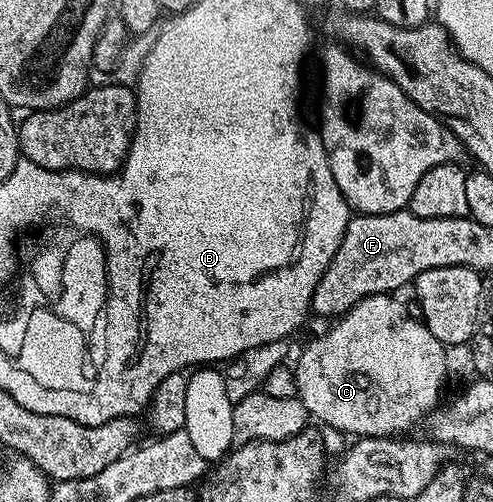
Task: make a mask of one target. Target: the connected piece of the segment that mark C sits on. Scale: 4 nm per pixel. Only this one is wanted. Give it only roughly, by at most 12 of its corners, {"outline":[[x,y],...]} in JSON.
{"outline":[[392,294],[295,362],[314,420],[397,437],[442,402],[446,348]]}

